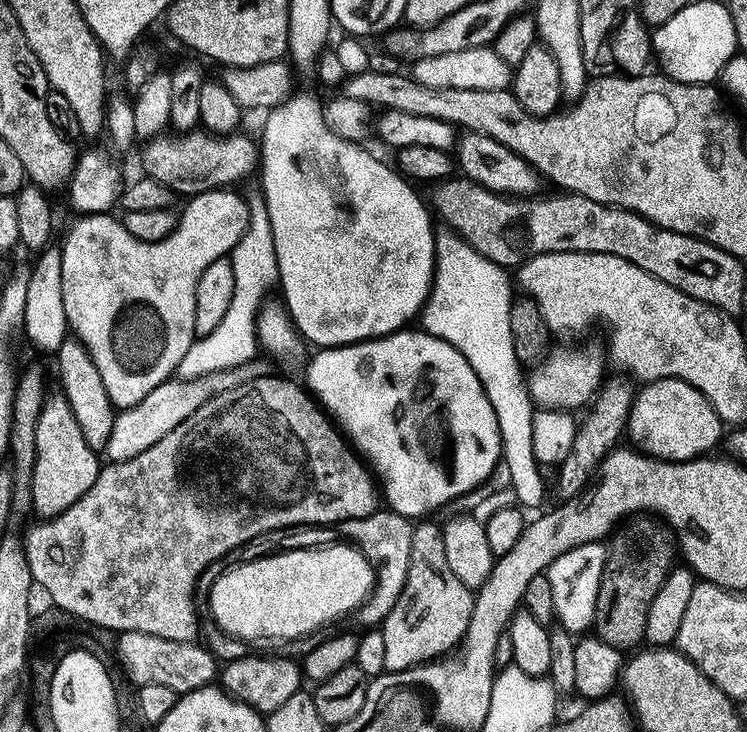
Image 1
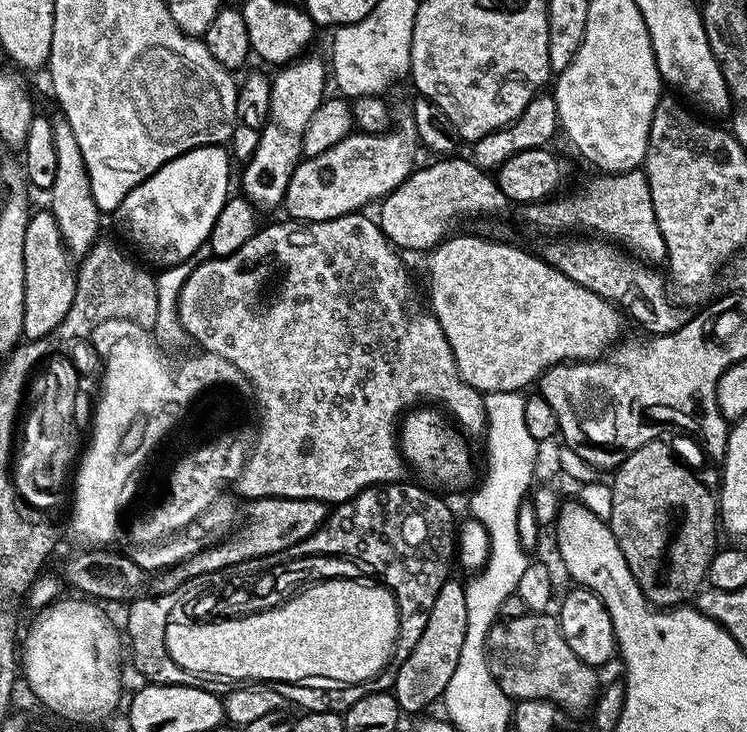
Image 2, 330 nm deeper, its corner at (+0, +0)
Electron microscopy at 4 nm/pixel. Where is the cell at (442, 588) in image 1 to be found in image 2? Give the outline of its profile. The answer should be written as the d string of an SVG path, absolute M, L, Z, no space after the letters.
M448 578L435 589L431 597L430 619L426 621L426 630L418 638L418 646L410 650L406 659L399 661L400 669L394 672L394 695L401 713L420 712L432 703L439 701L444 688L454 674L461 653L462 638L466 633L466 592L465 585Z

